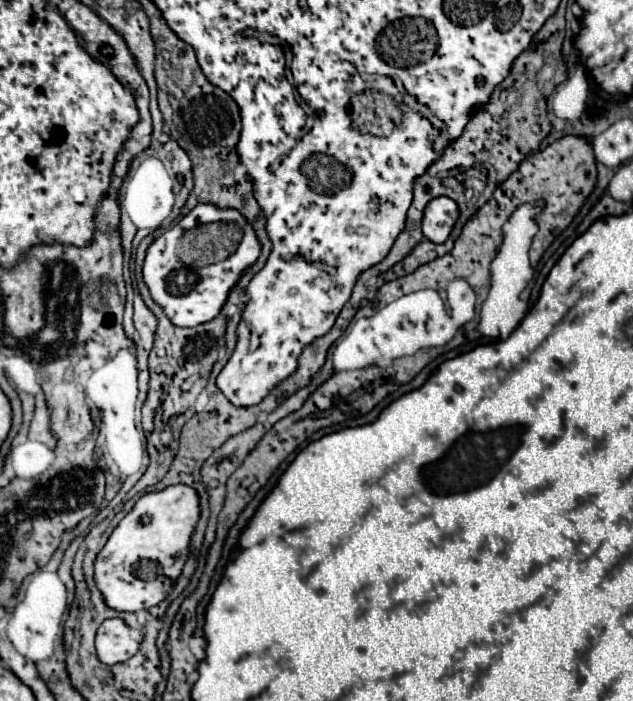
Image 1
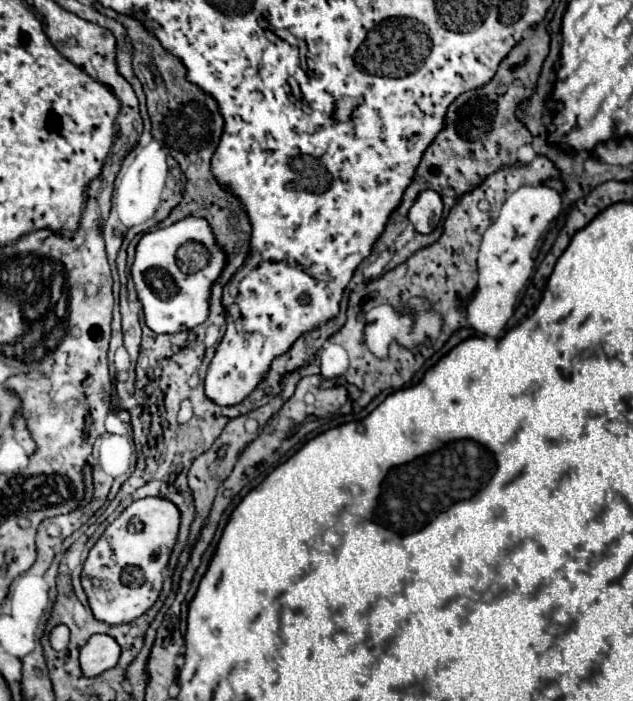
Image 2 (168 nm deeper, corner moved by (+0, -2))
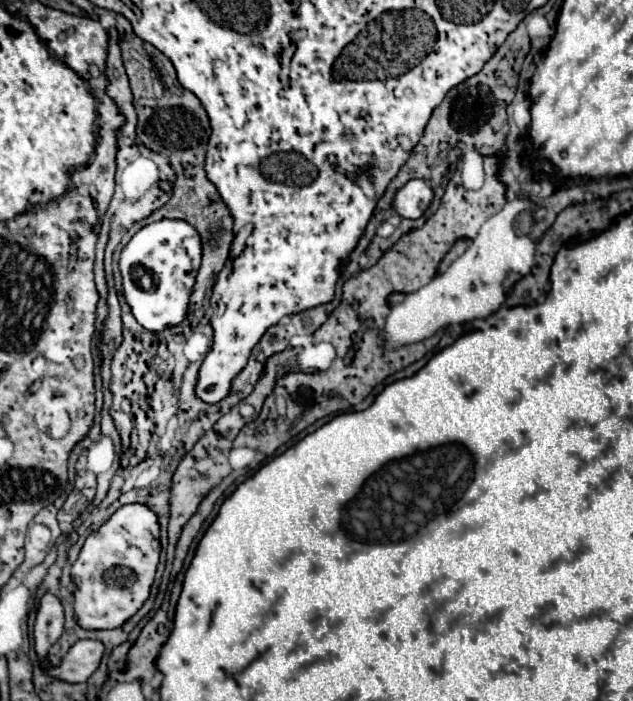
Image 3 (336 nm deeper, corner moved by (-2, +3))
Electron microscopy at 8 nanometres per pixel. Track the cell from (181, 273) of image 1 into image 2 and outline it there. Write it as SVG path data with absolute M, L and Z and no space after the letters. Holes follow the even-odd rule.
M187 216L167 228L147 232L137 244L131 268L147 326L157 334L173 334L203 324L209 316L211 288L227 262L227 250L215 240L211 226L203 218ZM185 236L191 236L191 240ZM181 238L185 242L179 242Z

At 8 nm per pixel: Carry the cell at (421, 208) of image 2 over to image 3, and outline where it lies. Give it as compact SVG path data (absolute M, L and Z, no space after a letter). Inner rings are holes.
M411 179L393 197L393 211L407 219L419 219L433 199L431 187L423 179Z

